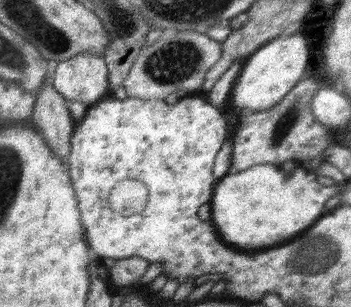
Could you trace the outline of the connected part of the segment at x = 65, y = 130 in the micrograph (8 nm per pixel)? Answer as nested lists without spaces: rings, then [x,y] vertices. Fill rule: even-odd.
[[[51,76],[36,91],[32,123],[44,136],[55,156],[65,161],[69,171],[69,139],[76,125],[70,114],[68,100],[54,89]]]

